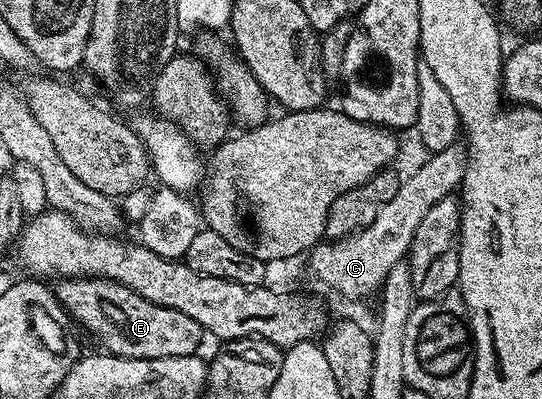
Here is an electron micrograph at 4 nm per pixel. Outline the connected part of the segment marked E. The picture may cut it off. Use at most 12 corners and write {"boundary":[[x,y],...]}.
{"boundary":[[62,278],[56,295],[111,356],[199,351],[196,318],[128,286]]}

